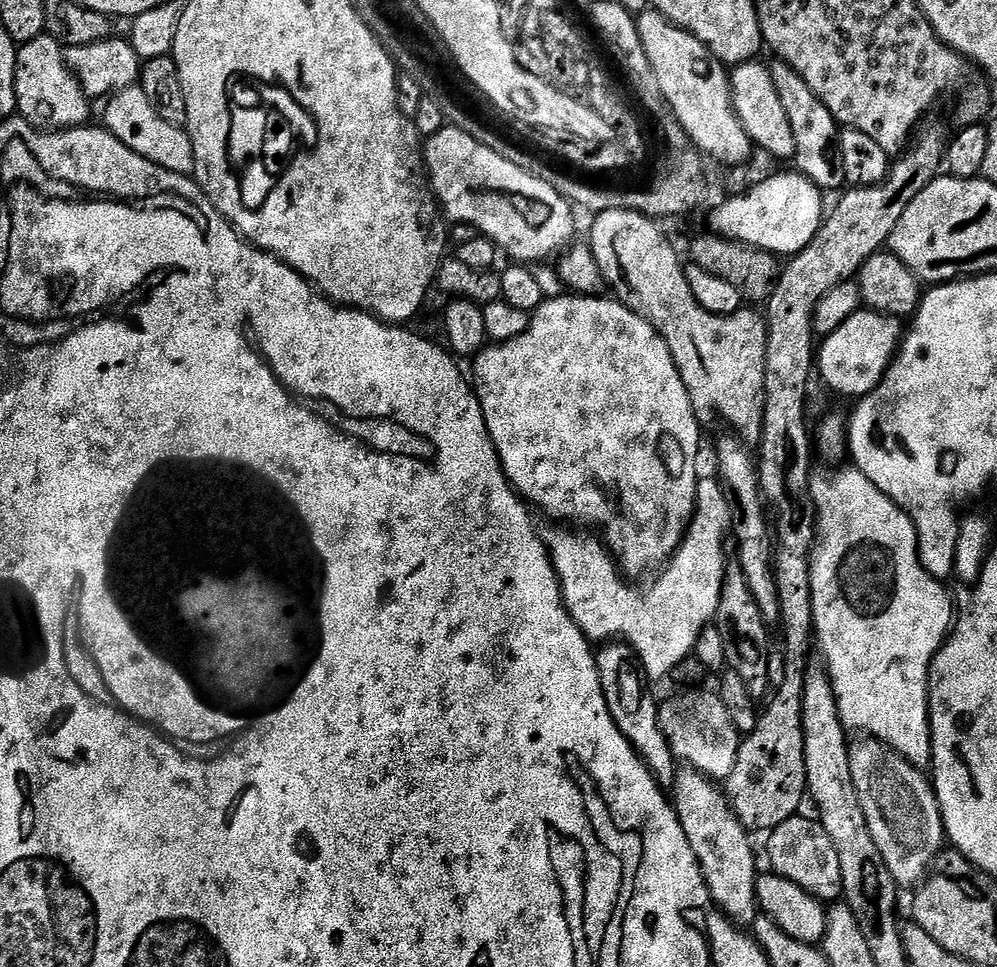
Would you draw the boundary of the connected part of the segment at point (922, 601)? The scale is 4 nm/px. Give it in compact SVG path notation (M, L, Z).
M848 466L845 472L840 472L836 477L813 475L810 481L812 490L812 505L816 507L816 545L812 548L810 557L812 569L810 570L810 586L812 587L812 626L814 640L821 652L823 663L828 669L828 675L832 677L834 694L838 698L838 714L842 718L845 729L849 733L863 734L873 740L881 740L889 744L895 752L902 754L921 770L927 769L932 763L932 724L928 720L928 668L932 659L936 657L936 651L944 645L952 630L954 623L954 600L948 597L945 585L936 580L925 570L918 554L918 538L916 527L910 517L901 510L896 503L866 474L862 474L854 466Z

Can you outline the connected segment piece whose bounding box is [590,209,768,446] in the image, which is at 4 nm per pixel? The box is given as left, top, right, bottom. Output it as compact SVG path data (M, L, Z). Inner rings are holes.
M616 209L606 210L597 215L592 221L592 240L590 239L590 247L594 258L598 262L598 268L600 273L604 275L605 285L609 289L613 288L615 299L620 303L626 305L631 312L638 314L645 320L649 326L652 327L664 339L666 346L670 350L670 354L674 358L674 362L678 366L678 374L682 378L682 382L686 386L686 390L690 394L690 402L692 403L692 409L695 410L697 417L701 421L707 422L711 416L721 416L726 423L729 424L731 431L735 435L739 436L745 444L749 446L756 446L760 443L760 435L764 429L764 387L766 386L766 346L768 345L768 326L763 315L760 316L759 311L741 310L730 314L729 316L715 316L710 314L710 310L706 310L698 302L698 298L694 298L694 293L690 291L690 282L686 282L684 277L684 270L686 267L685 261L680 261L680 256L676 253L674 245L668 241L668 236L659 228L661 226L655 219L648 216L644 216L640 212L628 209Z

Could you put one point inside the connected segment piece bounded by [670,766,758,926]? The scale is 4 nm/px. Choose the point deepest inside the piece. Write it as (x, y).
(723, 846)

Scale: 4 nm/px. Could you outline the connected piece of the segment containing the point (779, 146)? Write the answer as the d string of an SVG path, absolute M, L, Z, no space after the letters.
M759 59L747 60L744 64L737 64L731 69L732 105L751 138L753 145L760 148L768 156L776 160L791 161L796 155L794 148L794 130L790 127L790 118L782 106L782 98L774 86L771 67L766 63L760 64Z

